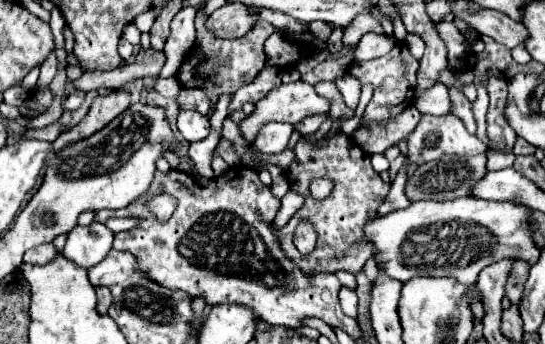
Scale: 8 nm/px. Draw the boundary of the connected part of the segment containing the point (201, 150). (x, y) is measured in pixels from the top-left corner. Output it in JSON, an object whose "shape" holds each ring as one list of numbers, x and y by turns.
{"shape":[[214,114,210,116,210,124,212,130,208,134,208,138,204,138,202,142,190,144,190,158,196,162,196,171,201,177,212,179,214,177,213,169,211,166,212,152,220,142,220,134,222,134,222,122,224,122,226,114]]}

